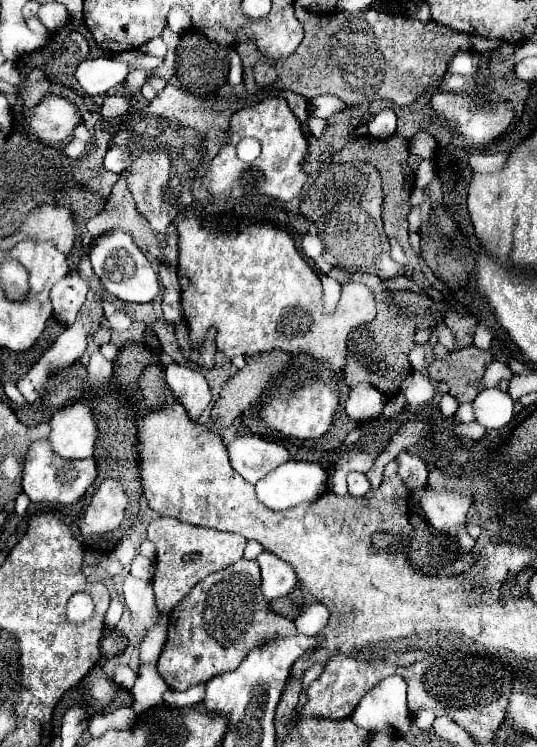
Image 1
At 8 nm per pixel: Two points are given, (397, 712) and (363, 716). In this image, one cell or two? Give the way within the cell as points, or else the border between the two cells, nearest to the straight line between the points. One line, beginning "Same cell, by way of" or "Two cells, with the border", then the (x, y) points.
Same cell, by way of (380, 711)

